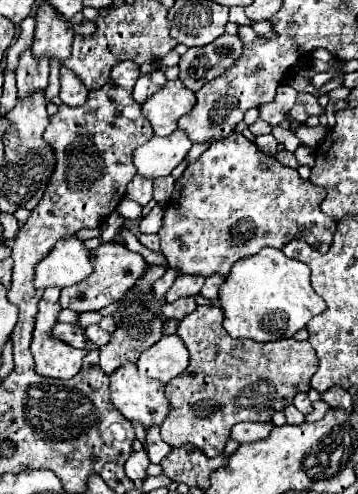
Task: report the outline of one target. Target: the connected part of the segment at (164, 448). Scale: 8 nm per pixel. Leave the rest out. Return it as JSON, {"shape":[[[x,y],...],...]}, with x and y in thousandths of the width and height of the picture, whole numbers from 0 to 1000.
{"shape":[[[416,862],[416,866],[405,866],[411,870],[411,883],[405,883],[405,899],[399,899],[399,907],[405,907],[405,915],[411,915],[411,923],[416,923],[416,931],[427,935],[427,939],[450,939],[450,931],[472,919],[472,903],[450,891],[450,883],[444,883],[444,862]]]}

